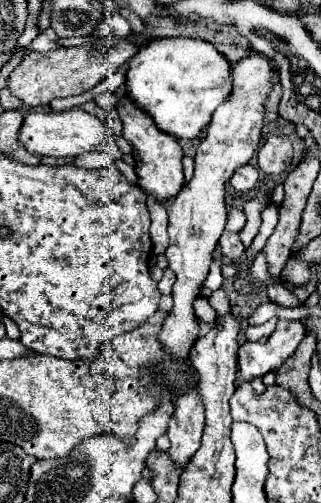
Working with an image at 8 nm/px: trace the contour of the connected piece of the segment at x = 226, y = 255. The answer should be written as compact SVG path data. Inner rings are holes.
M224 232L220 238L220 252L222 252L222 258L226 264L238 262L238 258L244 254L244 244L240 242L238 234Z

